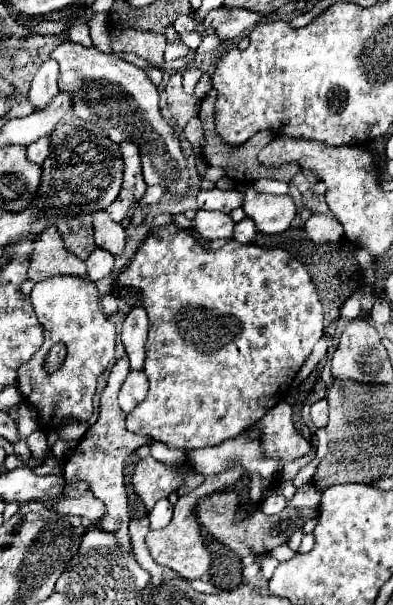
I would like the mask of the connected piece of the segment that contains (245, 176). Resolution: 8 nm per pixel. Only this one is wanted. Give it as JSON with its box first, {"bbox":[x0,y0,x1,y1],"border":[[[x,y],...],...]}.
{"bbox":[199,91,299,183],"border":[[[211,91],[203,101],[201,101],[201,109],[199,109],[199,119],[203,121],[203,129],[205,129],[205,139],[207,139],[207,145],[203,147],[203,157],[207,157],[207,163],[209,165],[215,165],[215,167],[223,167],[227,171],[227,177],[231,177],[233,181],[257,181],[257,179],[279,179],[279,181],[285,181],[289,183],[293,179],[293,175],[299,171],[299,167],[295,163],[289,163],[289,165],[283,165],[283,167],[275,167],[275,169],[263,169],[257,161],[257,151],[263,149],[269,139],[271,139],[271,133],[257,133],[253,135],[249,141],[245,141],[243,145],[239,147],[229,147],[227,143],[223,143],[219,139],[219,135],[215,133],[215,125],[213,125],[213,105],[215,105],[215,91]]]}

